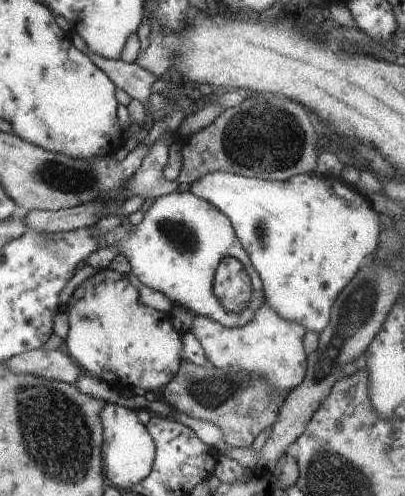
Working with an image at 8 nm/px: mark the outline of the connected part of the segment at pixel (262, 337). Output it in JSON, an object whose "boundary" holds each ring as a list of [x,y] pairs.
{"boundary":[[[265,301],[256,311],[250,324],[242,328],[226,328],[209,318],[195,316],[192,331],[202,343],[207,359],[213,368],[229,372],[238,370],[264,378],[270,387],[279,394],[288,394],[306,376],[306,357],[303,338],[304,327],[283,321]]]}

